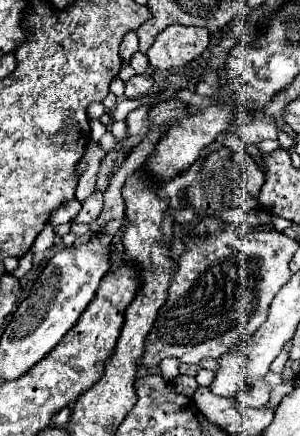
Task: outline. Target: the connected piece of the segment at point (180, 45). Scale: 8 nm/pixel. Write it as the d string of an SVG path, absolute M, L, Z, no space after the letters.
M170 25L158 33L146 55L156 69L176 69L200 57L208 43L210 33L202 27Z

